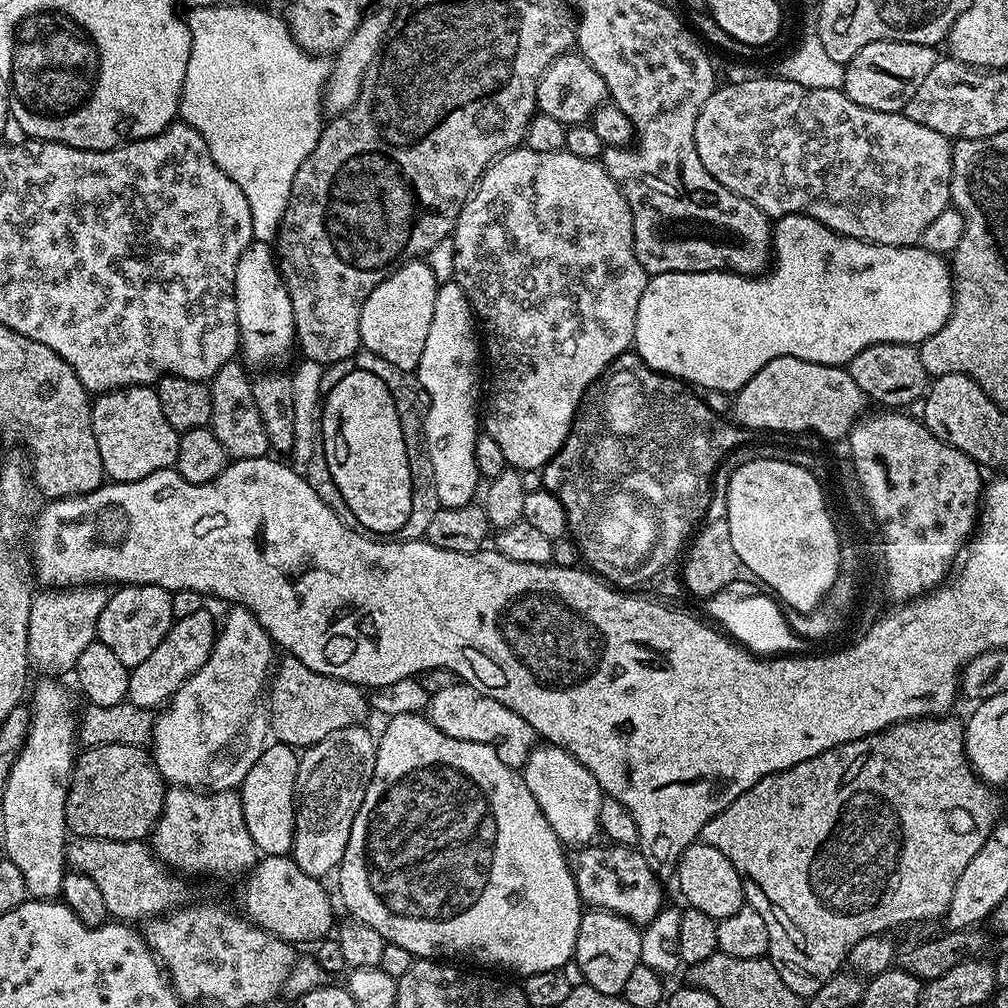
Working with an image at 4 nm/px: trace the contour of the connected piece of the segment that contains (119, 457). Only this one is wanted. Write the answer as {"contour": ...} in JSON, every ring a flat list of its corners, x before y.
{"contour":[[155,387,116,388,97,395,92,400,92,425,98,454,102,454,104,474,109,481,129,484,176,463,180,433,166,422]]}

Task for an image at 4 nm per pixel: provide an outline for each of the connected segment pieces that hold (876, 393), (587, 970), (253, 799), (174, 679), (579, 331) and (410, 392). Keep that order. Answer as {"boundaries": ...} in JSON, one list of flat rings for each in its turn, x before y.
{"boundaries":[[[875,344,866,346,862,354,858,354,846,366,850,378,858,382,858,390,862,390,873,405,883,406,888,410,904,410,910,402,921,399,928,390,930,377,926,366,922,366,919,351,911,344]],[[588,910,581,915,576,939,576,955,574,964,580,967,583,983,594,986,594,990,602,990,602,994,618,996,623,993,630,973,639,966,642,954,641,929,613,912]],[[272,742,250,766,246,778,240,783,238,795,242,802,242,814,246,818,246,830,254,838,257,853,264,856,286,856,291,853,296,821,296,779,300,756,290,744]],[[208,610,176,620,166,638,158,642,158,650,154,650,146,662,129,671,127,703,149,710,157,709,155,707,160,703,163,705,184,685,185,680,189,680,204,665,216,641,217,631,217,617,212,617]],[[517,146,498,157,484,171,476,191,464,204,462,214,458,218,456,228,450,237,452,244,452,276,451,279,466,294,479,331,482,333,482,348,486,353,486,368,492,373,486,376,486,400,488,405,482,408,482,428,487,436,498,442,498,447,505,456,508,468,525,470,524,468,543,469,560,452,561,446,570,434,572,420,580,405,580,399,586,390,597,380,623,352,629,351,634,344,634,322,638,318,638,302,642,299,642,290,646,290,649,274,638,262,634,254,634,226,630,206,622,194,622,190,610,178,600,160,578,158,569,152,551,152,538,154,538,150,530,150]],[[363,350,354,357,355,367,366,370,367,373,376,374,394,398,394,406,398,410,398,418,402,422,404,441,408,451,408,460,414,465,414,491,412,493,412,505,410,506,410,518,406,518,406,526,402,526,398,536,401,540,418,540,426,537,426,526,430,526,434,514,441,506,438,502,438,494,434,490,434,470,430,466,428,449,424,447,424,417,422,415,422,389,415,375,403,372,398,366,386,362,386,358,378,358,373,352]]]}

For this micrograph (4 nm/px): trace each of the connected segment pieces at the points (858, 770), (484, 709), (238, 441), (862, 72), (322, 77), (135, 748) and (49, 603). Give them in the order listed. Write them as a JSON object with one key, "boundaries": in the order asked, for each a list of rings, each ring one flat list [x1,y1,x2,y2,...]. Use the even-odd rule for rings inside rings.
{"boundaries":[[[952,719,903,720,901,724,892,724,884,732,875,732,866,738,834,746,814,758,806,758,806,762,798,762,792,768,762,778,757,784,750,786,746,794,734,798,734,802,730,802,726,810,722,810,713,820,706,822,706,826,702,826,700,840,714,846,714,850,722,850,722,854,726,854,730,862,734,862,734,870,738,870,742,878,747,907,758,910,758,914,766,918,766,930,770,930,768,956,775,964,778,974,782,974,782,982,786,982,786,986,790,986,790,990,794,990,794,994,801,998,818,994,824,983,845,967,850,950,854,950,854,946,862,942,862,938,887,933,892,930,888,928,908,924,911,920,943,917,950,906,950,898,954,898,954,886,962,870,966,870,970,858,974,858,974,854,982,850,986,838,996,827,1000,800,969,764,961,721]],[[455,682,446,690,441,690,430,696,426,715,442,734,450,734,450,738,458,738,466,742,489,744,506,762,506,766,520,770,523,769,533,748,537,747,538,737,536,731,510,706,504,706,489,696,482,696,476,688,463,682]],[[234,358,226,362,226,366,222,366,222,370,218,370,218,374,214,374,208,384,212,416,209,427,225,447,228,456,235,460,262,457,270,450,265,426,262,425,257,403,254,402,253,377,248,376,247,371,249,369]],[[870,42,870,46,862,46,858,54,844,69,844,87,846,95,858,102,858,106,866,106,866,110,879,112,903,112,906,102,914,98,918,86,926,79,926,74,934,70,938,59,937,49,933,46,922,46,914,42]],[[221,2,216,8,194,8,187,13,186,23,192,35,190,46,190,62,186,66,186,78,180,95,179,119,189,124,198,134,202,134,202,142,210,150,210,158,218,162,218,166,228,177,237,184,246,194,246,202,250,202,250,214,252,215,252,238,256,242,275,241,280,233,280,222,284,218,284,212,288,209,290,190,294,182,294,174,298,174,298,166,306,162,306,158,314,150,322,131,322,97,326,92,326,85,330,79,330,64,327,59,313,56,310,52,303,52,296,45,294,38,288,33,288,25,280,20,272,12,263,12,260,8,246,8,242,4,228,4]],[[94,744,85,747,72,765,66,794,66,822,73,837,93,836,99,840,139,840,151,837,164,805,166,781,160,777,152,753,138,744]],[[69,586,40,590,32,597,28,623,28,658,44,674,71,673,82,650,96,639,96,623,106,606,109,593,100,586]]]}

